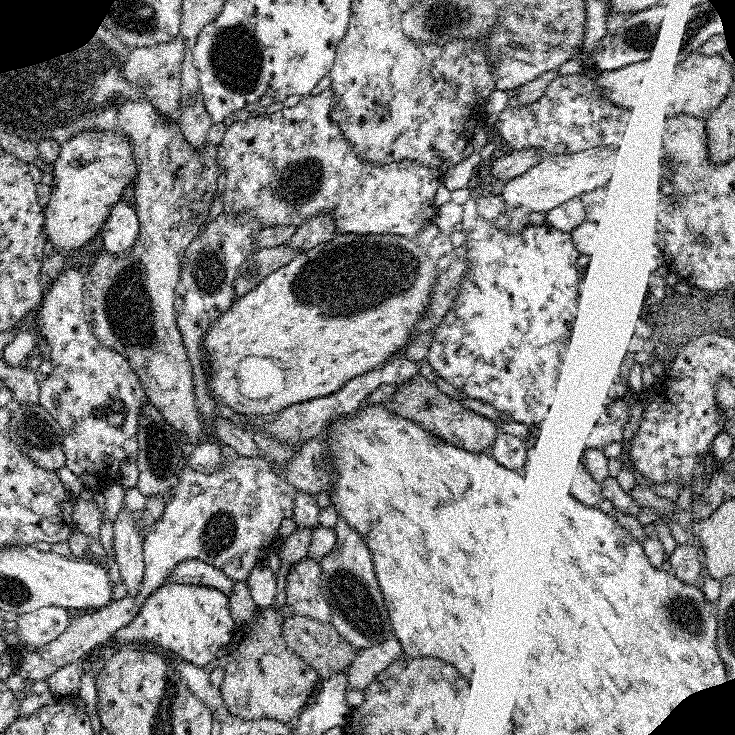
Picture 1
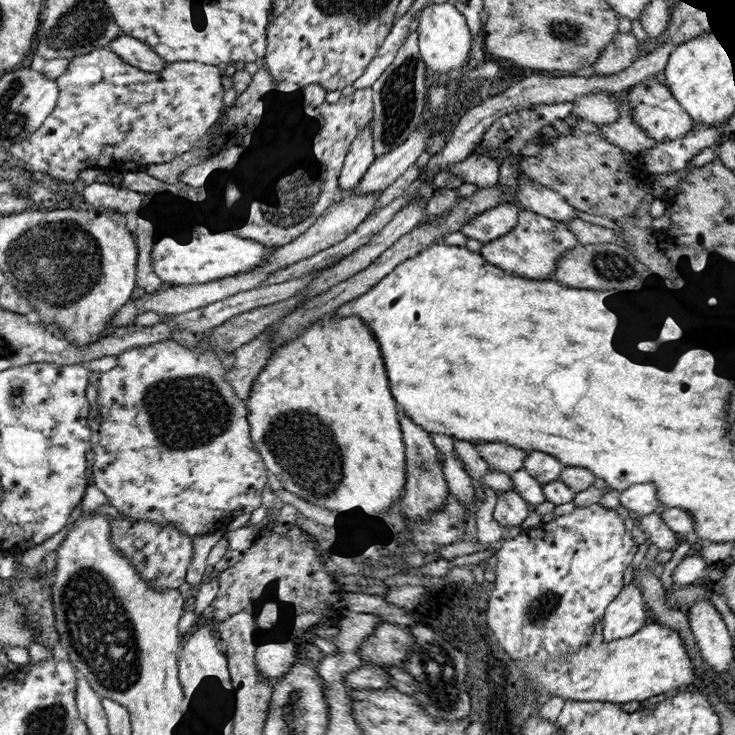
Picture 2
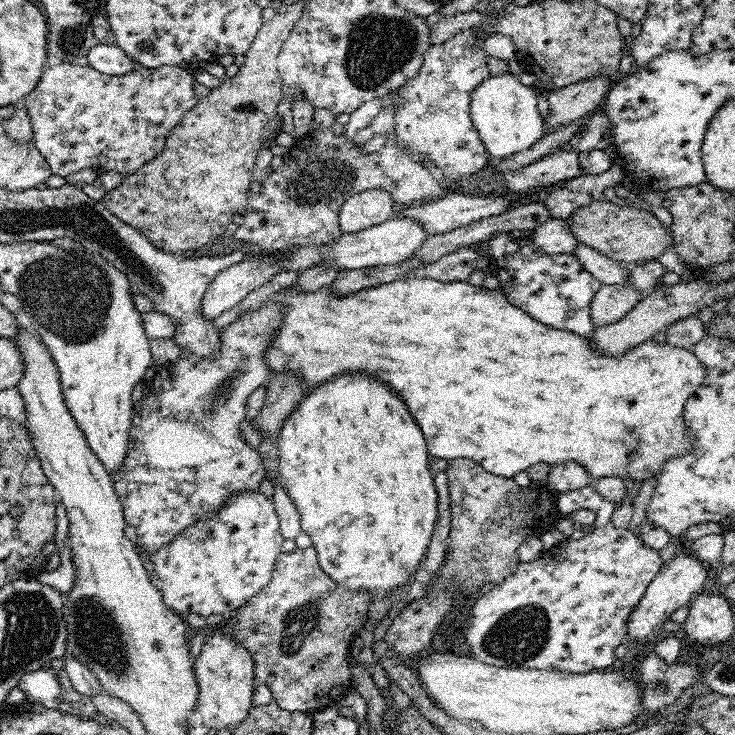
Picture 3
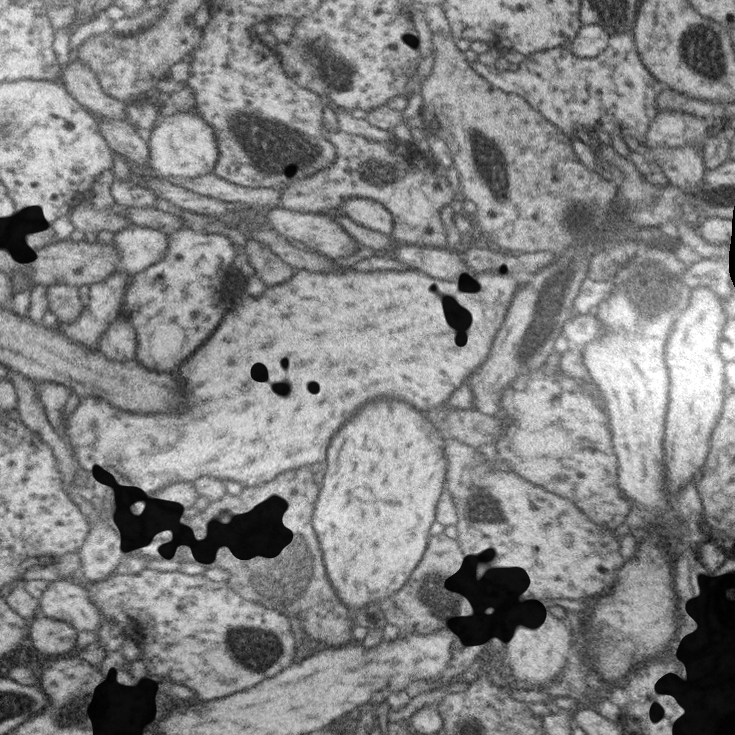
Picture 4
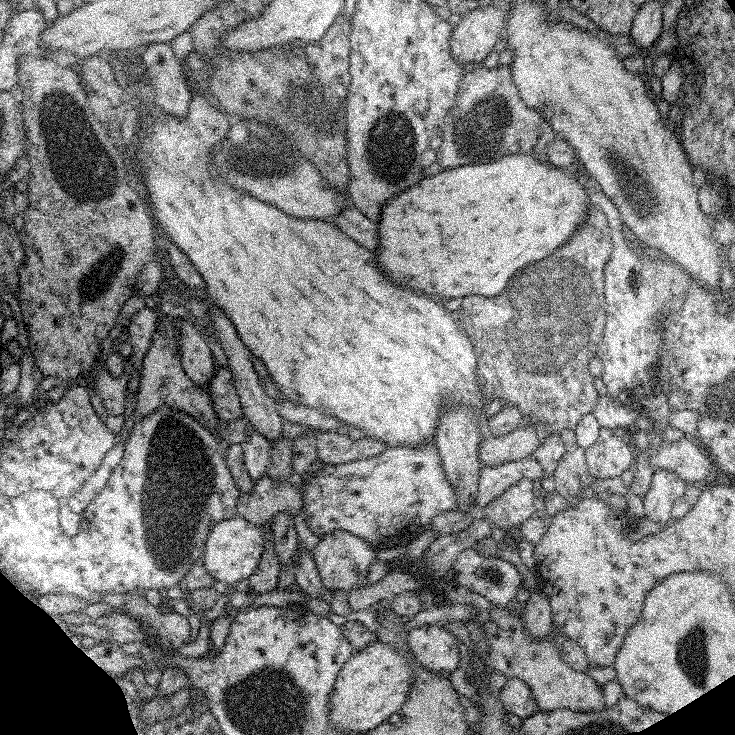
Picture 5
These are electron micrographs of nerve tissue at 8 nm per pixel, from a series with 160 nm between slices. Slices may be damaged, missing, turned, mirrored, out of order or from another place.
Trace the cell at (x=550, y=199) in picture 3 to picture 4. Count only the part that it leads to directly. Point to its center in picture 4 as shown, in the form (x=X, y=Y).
(x=87, y=219)

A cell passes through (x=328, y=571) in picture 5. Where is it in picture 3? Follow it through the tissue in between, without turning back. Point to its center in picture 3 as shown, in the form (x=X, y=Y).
(x=552, y=238)

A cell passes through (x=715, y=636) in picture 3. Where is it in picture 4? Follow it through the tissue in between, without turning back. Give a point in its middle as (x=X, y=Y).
(x=54, y=637)

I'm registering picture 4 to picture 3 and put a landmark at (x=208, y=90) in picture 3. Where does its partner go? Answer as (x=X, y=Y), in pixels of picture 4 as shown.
(x=495, y=78)

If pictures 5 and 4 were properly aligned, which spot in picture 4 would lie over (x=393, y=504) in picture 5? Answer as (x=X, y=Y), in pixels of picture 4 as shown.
(x=161, y=314)

